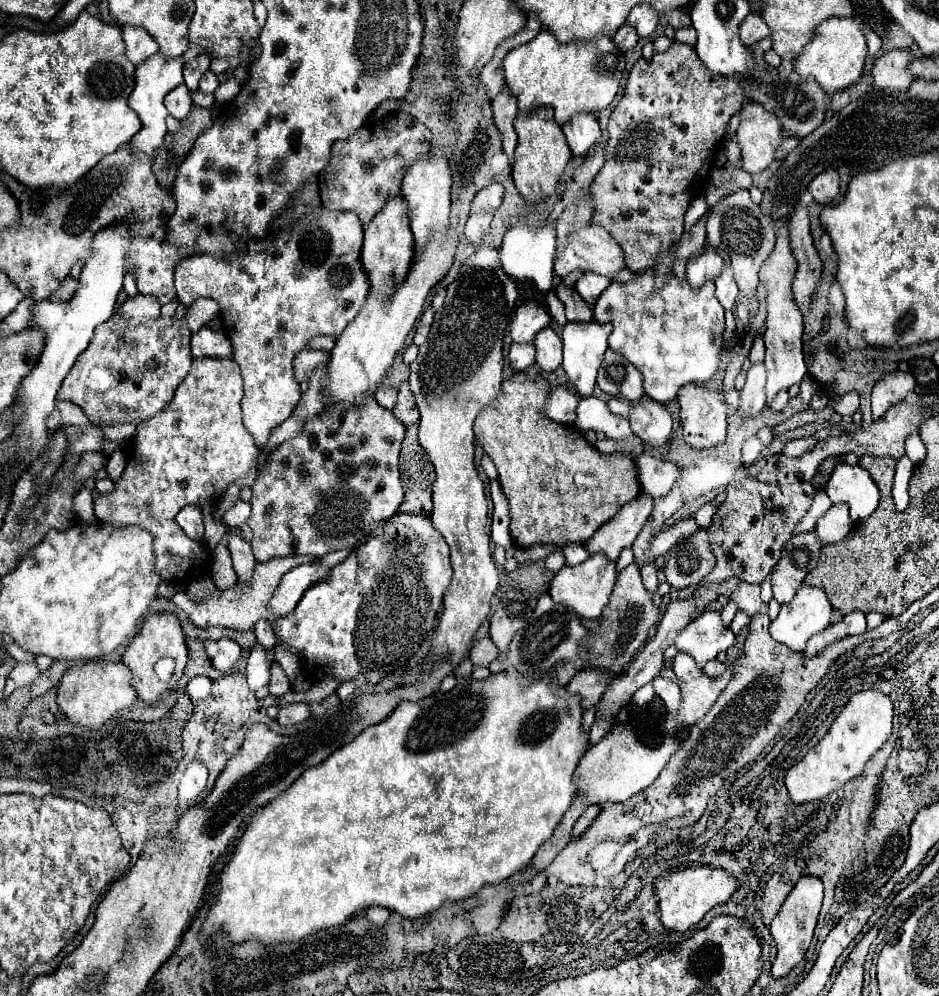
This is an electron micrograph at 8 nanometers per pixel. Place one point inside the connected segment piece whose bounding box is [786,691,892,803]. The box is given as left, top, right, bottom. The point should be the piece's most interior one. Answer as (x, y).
(865, 724)

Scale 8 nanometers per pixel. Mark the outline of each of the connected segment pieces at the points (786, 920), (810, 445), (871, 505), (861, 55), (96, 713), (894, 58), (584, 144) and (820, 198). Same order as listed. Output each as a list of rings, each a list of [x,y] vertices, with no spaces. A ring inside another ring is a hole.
[[[800,877],[796,887],[790,891],[788,899],[784,901],[780,913],[774,917],[770,925],[770,933],[772,933],[772,939],[776,941],[776,951],[778,951],[776,961],[772,963],[772,977],[776,979],[786,977],[790,969],[794,969],[802,961],[814,937],[820,905],[822,905],[822,881],[816,877]]]
[[[816,437],[792,439],[792,441],[788,441],[786,447],[784,447],[784,455],[788,455],[788,457],[802,457],[804,453],[808,453],[808,449],[814,449],[816,443],[818,443]]]
[[[840,463],[826,485],[826,495],[832,503],[846,503],[850,507],[850,519],[856,523],[866,521],[880,503],[876,483],[860,465]]]
[[[832,17],[816,27],[812,39],[808,41],[808,45],[804,45],[804,49],[796,57],[794,71],[805,81],[812,81],[820,85],[831,98],[834,91],[846,89],[862,77],[866,53],[868,53],[868,45],[866,45],[866,35],[864,35],[862,25],[856,19]]]
[[[88,661],[76,667],[70,667],[58,687],[58,705],[62,709],[62,713],[76,725],[88,727],[88,729],[98,729],[102,727],[106,721],[110,721],[118,711],[128,709],[134,699],[136,699],[136,691],[130,685],[132,673],[130,669],[118,661]]]
[[[896,49],[890,51],[874,61],[872,77],[876,89],[892,89],[892,91],[904,91],[914,81],[912,73],[908,73],[908,65],[914,61],[912,51],[908,49]]]
[[[592,113],[574,115],[568,123],[562,125],[562,131],[572,155],[586,157],[586,153],[600,141],[600,125]]]
[[[824,171],[824,173],[820,173],[816,179],[810,181],[808,191],[812,193],[812,197],[814,197],[816,203],[822,203],[822,205],[830,203],[840,193],[838,173],[836,171]]]

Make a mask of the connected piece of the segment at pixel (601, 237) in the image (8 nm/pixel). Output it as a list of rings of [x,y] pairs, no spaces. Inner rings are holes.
[[[586,223],[580,229],[574,229],[568,235],[568,243],[564,247],[564,251],[558,255],[556,265],[554,265],[554,275],[564,279],[566,275],[570,275],[572,271],[592,271],[604,277],[614,277],[614,273],[618,273],[624,267],[624,255],[622,255],[622,247],[596,223]]]

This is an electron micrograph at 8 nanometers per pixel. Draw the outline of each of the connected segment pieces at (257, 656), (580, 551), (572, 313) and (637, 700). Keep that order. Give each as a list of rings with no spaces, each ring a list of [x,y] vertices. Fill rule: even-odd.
[[[256,645],[250,651],[248,663],[246,663],[246,679],[252,691],[268,687],[270,683],[270,661],[266,657],[266,649],[260,645]]]
[[[568,543],[564,549],[562,549],[564,557],[566,557],[566,565],[574,567],[574,565],[580,565],[582,561],[588,559],[588,551],[584,549],[584,545],[578,545],[578,543]]]
[[[560,283],[556,287],[556,295],[566,305],[566,319],[570,323],[572,321],[592,321],[592,307],[582,301],[582,297],[576,293],[576,289],[570,289],[564,283]]]
[[[647,683],[646,685],[638,689],[638,691],[636,691],[632,701],[639,706],[643,706],[650,703],[650,701],[652,701],[654,697],[655,697],[655,691],[652,686],[652,683],[649,684]]]

